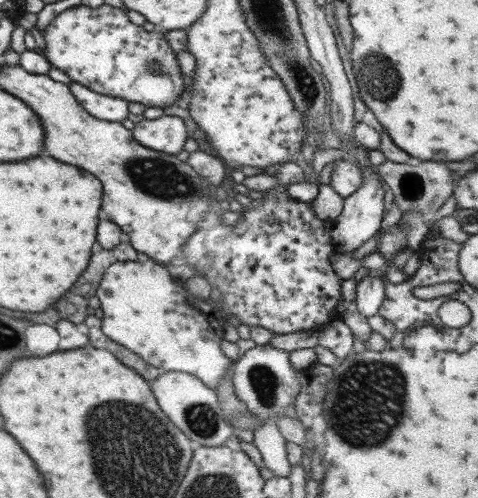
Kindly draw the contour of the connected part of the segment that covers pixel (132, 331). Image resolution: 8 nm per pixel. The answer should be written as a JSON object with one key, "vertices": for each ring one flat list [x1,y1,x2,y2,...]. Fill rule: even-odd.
{"vertices":[[148,259,144,262,126,260,111,264,106,269,95,296,98,297,100,308,104,311,101,319,103,334,135,352,148,365,162,372,193,374,215,391,226,378,226,372,233,370,235,361,228,359,220,347,227,314,211,299,202,299,190,294,184,287,184,282,172,277,165,265,160,262]]}

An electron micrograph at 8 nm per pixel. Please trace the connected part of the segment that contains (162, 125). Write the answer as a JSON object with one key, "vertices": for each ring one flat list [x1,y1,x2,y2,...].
{"vertices":[[162,115,152,120,140,118,136,120,132,135,150,150,178,155,191,136,191,124,178,116]]}

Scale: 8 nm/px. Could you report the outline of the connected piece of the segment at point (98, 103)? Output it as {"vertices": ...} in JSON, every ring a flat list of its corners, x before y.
{"vertices":[[71,81,69,84,69,90,84,107,84,110,94,118,122,123,130,114,128,110,129,102,123,98,106,96,104,94,98,95,96,92,89,90,87,86,82,86,74,81]]}

